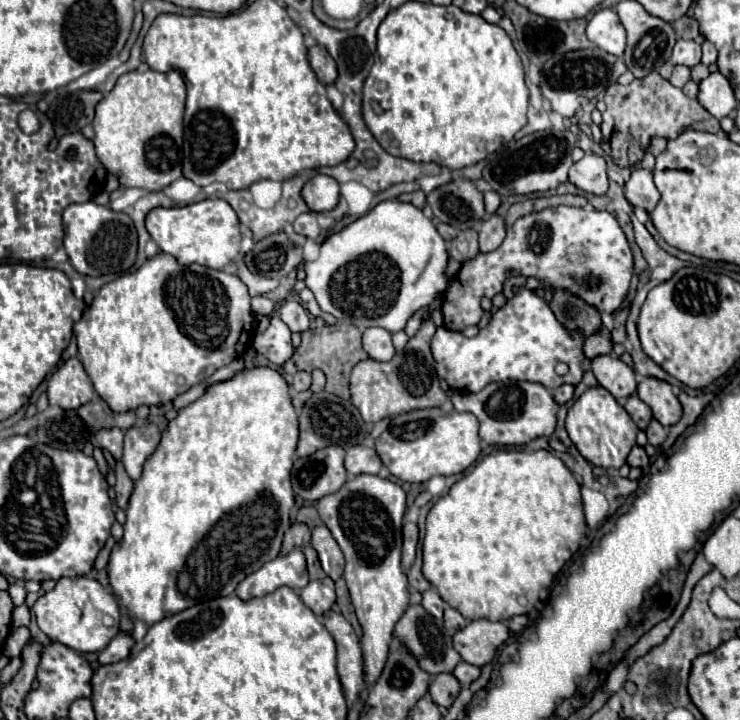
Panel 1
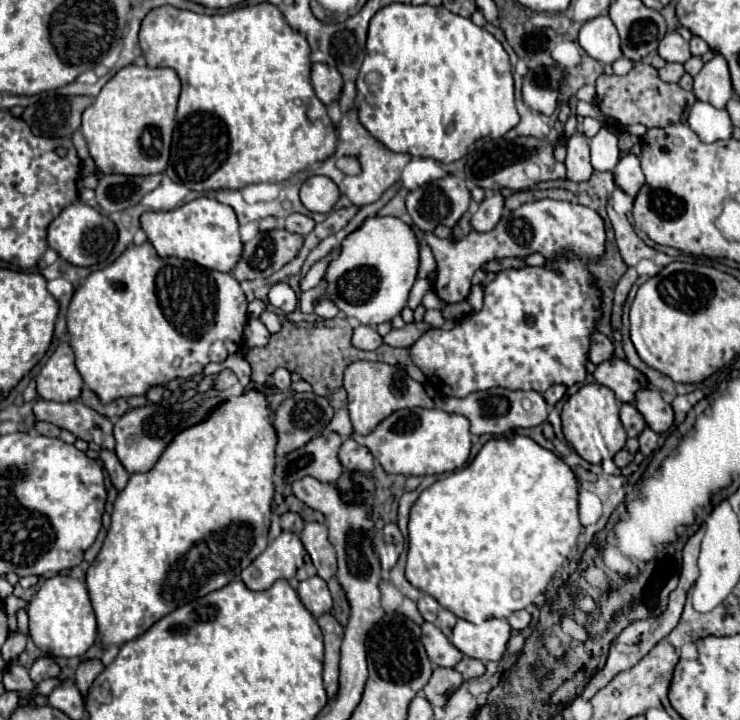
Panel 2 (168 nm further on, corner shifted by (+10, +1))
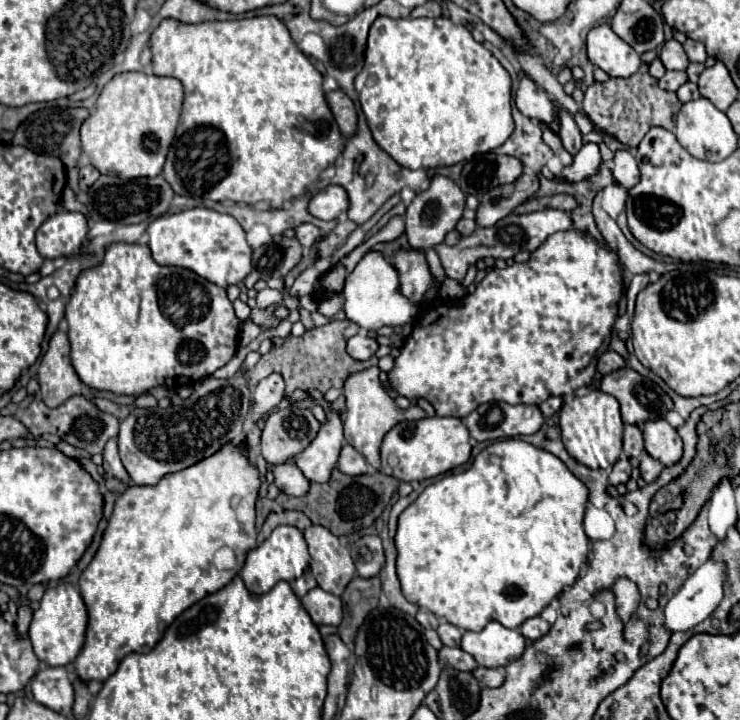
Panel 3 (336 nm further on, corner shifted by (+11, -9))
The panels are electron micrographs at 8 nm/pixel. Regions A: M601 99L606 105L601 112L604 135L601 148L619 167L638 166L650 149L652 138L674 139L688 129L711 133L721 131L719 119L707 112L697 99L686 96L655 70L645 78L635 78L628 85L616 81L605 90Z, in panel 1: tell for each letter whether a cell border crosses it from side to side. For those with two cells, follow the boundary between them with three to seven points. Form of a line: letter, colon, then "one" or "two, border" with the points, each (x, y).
A: one

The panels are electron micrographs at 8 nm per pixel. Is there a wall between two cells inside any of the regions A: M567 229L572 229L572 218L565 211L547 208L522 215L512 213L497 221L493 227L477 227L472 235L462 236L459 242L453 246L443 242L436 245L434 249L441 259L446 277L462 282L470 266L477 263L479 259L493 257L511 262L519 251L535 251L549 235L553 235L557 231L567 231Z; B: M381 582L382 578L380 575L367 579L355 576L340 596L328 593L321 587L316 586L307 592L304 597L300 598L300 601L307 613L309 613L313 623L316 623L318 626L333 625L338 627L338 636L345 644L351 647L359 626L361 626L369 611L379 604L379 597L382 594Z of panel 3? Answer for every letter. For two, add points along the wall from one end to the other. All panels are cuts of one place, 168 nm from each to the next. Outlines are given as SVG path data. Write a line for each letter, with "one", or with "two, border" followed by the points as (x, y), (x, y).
A: one
B: two, border (340, 596), (342, 609), (338, 626)

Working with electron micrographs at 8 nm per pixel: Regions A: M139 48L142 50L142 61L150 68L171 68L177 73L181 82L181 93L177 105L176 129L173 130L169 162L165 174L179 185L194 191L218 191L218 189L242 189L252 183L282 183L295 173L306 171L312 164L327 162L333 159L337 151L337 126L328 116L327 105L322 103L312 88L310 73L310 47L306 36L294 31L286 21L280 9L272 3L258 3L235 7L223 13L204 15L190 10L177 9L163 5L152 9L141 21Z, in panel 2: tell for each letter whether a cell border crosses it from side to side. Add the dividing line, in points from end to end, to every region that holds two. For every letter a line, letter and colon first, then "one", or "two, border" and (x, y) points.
A: one

